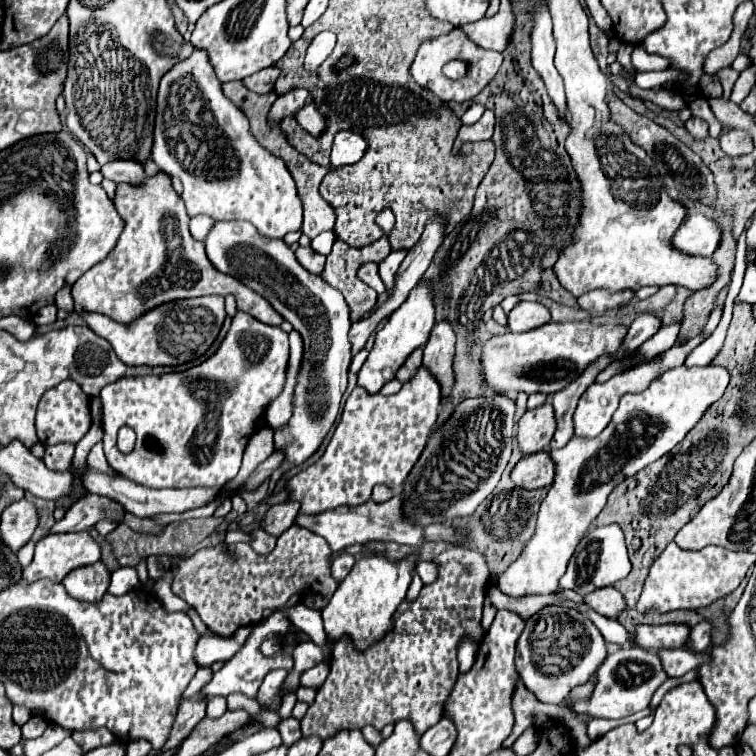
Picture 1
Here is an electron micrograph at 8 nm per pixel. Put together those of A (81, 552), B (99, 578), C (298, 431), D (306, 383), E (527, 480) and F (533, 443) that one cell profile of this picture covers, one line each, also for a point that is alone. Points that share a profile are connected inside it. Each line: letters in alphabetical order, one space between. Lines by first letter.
A
B
C D
E
F

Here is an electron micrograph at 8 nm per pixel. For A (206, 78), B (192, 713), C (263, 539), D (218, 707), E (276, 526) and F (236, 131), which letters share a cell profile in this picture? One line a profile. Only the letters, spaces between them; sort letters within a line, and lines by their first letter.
A F
B
C
D
E

